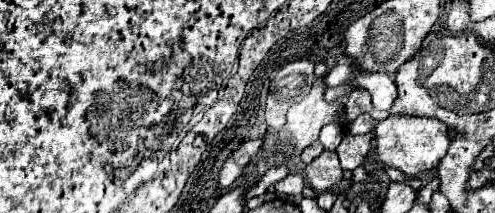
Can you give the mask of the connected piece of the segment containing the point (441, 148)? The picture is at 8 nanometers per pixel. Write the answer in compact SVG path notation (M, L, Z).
M391 114L387 120L377 122L375 142L377 142L375 150L379 160L393 168L405 168L407 176L417 176L419 172L433 170L451 144L447 136L447 126L441 120L401 116L401 114Z

